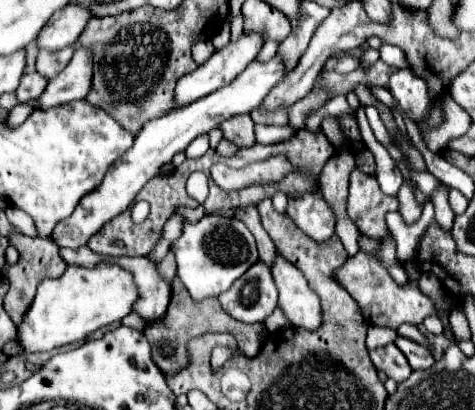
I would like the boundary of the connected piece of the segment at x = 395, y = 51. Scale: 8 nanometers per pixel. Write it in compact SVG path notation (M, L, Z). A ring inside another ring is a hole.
M381 44L379 54L381 54L381 60L387 66L393 66L393 68L409 68L409 62L405 58L405 52L401 48L393 46L393 44Z

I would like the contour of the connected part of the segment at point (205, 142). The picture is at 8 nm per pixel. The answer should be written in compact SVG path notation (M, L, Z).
M201 134L197 136L189 146L187 146L187 158L195 158L199 154L203 154L205 150L209 150L209 136Z

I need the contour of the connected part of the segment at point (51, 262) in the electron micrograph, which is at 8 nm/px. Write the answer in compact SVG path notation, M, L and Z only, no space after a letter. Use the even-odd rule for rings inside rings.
M13 232L9 236L9 244L13 248L17 248L19 260L17 260L17 264L9 266L9 270L7 270L7 278L9 278L11 286L9 286L9 292L5 296L5 310L9 312L13 322L17 322L25 314L25 308L29 308L29 300L33 300L37 284L43 278L59 278L65 272L67 264L59 256L59 248L55 246L55 242L49 238L31 238L31 236L25 236L21 232Z

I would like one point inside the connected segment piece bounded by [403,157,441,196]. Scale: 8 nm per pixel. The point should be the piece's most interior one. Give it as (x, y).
(427, 183)

